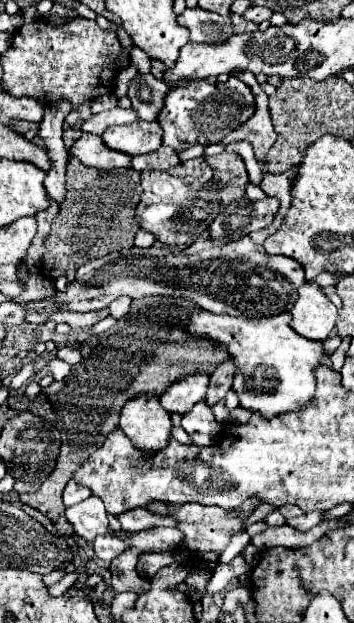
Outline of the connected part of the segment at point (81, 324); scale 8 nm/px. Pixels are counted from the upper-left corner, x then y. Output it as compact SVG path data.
M99 309L91 313L57 313L55 323L67 323L71 329L85 329L109 315L109 309Z

